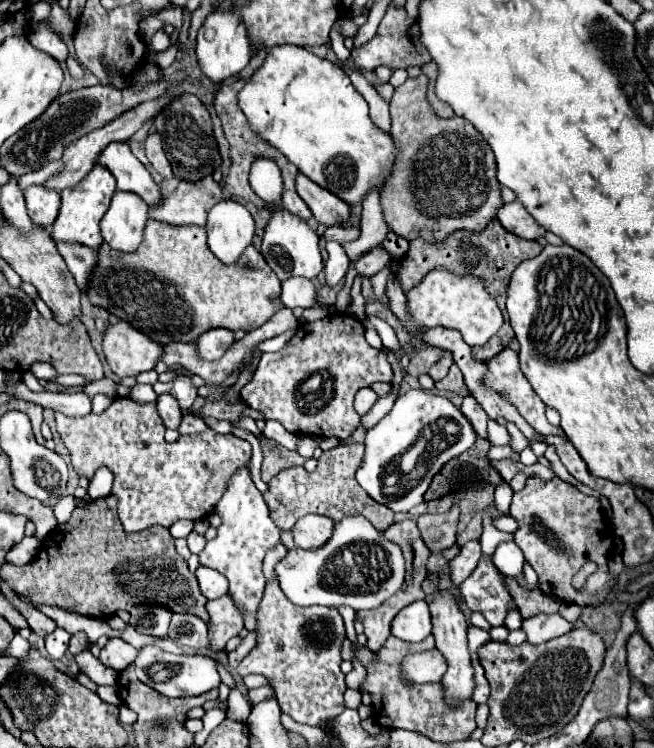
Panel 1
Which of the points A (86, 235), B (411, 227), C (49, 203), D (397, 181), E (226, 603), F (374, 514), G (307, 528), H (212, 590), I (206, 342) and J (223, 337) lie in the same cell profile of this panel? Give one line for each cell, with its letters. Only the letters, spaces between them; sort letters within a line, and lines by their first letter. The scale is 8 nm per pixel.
A
B D
C
E
F
G
H
I J

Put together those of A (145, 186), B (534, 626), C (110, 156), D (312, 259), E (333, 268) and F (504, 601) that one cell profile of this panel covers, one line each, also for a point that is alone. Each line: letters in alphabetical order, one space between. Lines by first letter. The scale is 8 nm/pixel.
A C
B
D
E
F

